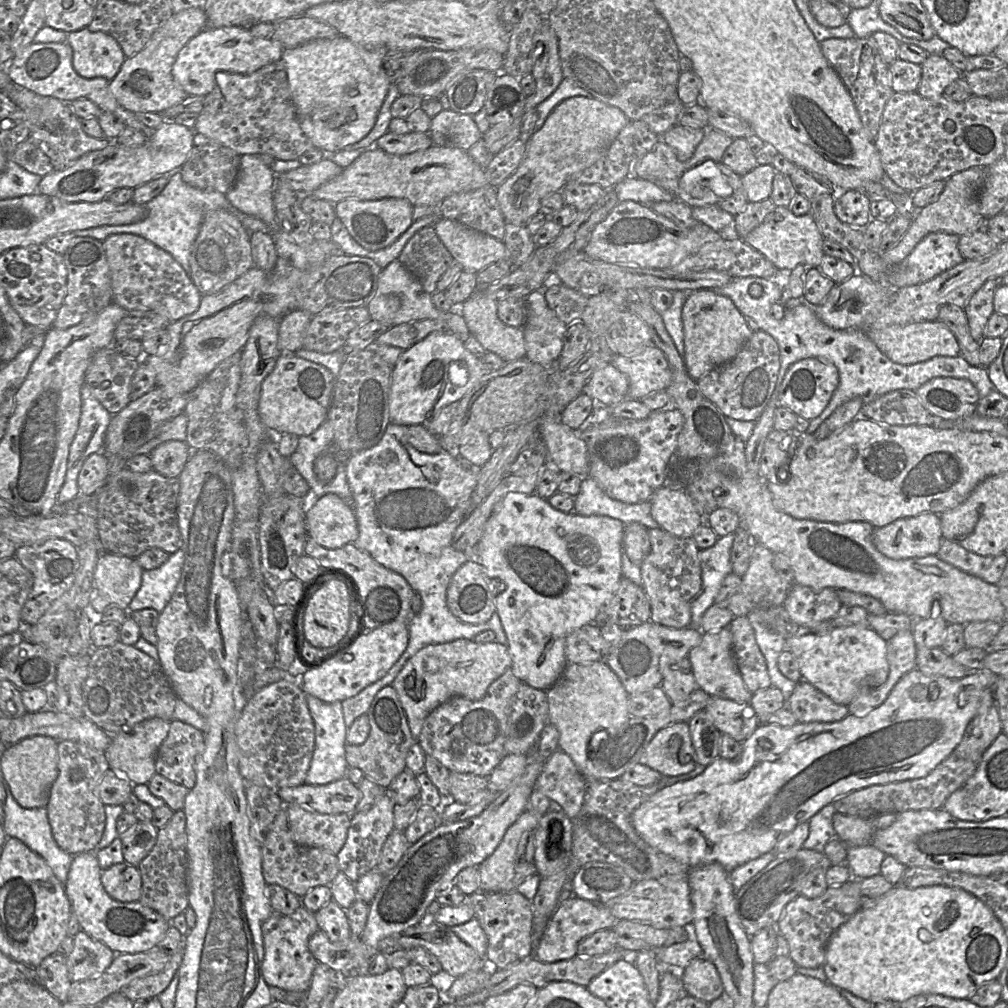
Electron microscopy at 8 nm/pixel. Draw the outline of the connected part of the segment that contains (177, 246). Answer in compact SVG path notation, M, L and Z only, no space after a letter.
M180 169L169 175L167 185L155 198L145 204L145 208L145 218L136 223L127 225L102 225L73 232L75 232L76 237L92 237L100 241L105 240L113 234L131 233L139 235L170 253L189 276L191 274L189 263L191 249L208 212L213 210L226 210L235 214L250 234L256 231L272 233L270 227L265 222L236 209L225 194L217 191L204 191L188 185L183 181Z

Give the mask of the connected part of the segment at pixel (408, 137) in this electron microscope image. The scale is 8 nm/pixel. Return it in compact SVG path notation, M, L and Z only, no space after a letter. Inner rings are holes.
M389 130L376 141L375 146L390 154L405 155L426 150L433 146L433 141L428 133L396 134Z

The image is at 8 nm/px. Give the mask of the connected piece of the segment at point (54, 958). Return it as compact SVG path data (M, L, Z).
M54 953L46 957L41 964L35 968L37 982L45 987L61 1003L68 999L68 992L72 981L69 976L66 957L61 953Z

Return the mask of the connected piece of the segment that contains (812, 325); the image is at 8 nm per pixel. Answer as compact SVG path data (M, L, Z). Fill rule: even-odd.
M755 276L733 278L733 280L725 286L713 290L730 298L744 317L748 316L749 318L752 318L757 323L759 330L767 332L776 340L780 350L780 369L775 386L778 386L778 380L786 374L791 365L803 359L823 358L832 362L838 369L839 384L836 390L823 412L818 417L810 420L810 425L805 433L813 434L820 425L830 417L836 408L853 398L858 397L862 399L863 403L867 403L878 396L894 390L910 389L916 391L920 386L933 378L951 377L969 380L977 389L980 398L987 396L994 389L987 368L970 365L961 355L957 357L936 356L926 361L909 365L895 363L881 352L876 344L864 332L857 329L836 330L827 326L819 319L814 309L803 301L795 302L791 307L787 307L782 319L774 319L771 314L771 306L774 303L781 302L783 299L782 280L777 281ZM752 284L759 284L762 286L761 296L755 298L749 294L749 287Z

